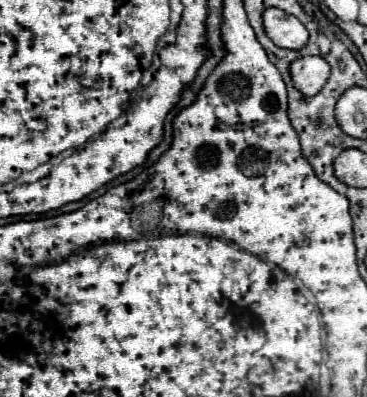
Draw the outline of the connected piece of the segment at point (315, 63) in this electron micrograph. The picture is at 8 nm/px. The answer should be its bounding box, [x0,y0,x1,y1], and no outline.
[290,56,330,96]

